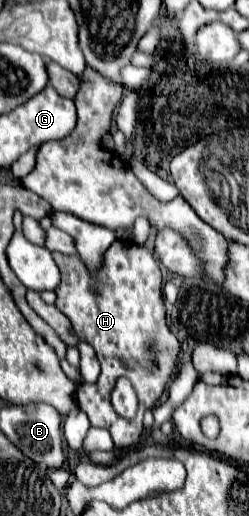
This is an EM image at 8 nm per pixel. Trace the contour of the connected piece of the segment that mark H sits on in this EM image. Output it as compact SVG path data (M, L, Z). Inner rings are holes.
M116 240L110 246L110 250L106 252L104 266L102 266L102 270L98 270L100 274L90 274L78 256L64 256L64 254L52 254L52 256L58 262L58 268L62 274L62 282L56 288L56 294L58 294L56 306L72 320L74 330L80 336L80 340L86 340L90 346L94 346L98 360L102 364L102 374L98 376L98 380L94 384L86 384L86 382L78 384L76 404L88 416L92 426L106 428L112 434L114 446L118 450L128 448L140 440L140 436L144 432L144 426L142 426L144 412L148 408L152 408L156 404L156 400L162 396L166 384L172 380L176 364L182 358L182 348L180 348L176 336L166 326L166 310L164 310L164 300L162 300L162 290L160 290L162 288L160 264L148 246L138 246L138 244L120 242L120 240ZM120 376L130 378L134 390L138 392L140 408L138 408L138 414L134 420L126 420L126 418L118 416L110 404L110 392L114 388L114 382Z

